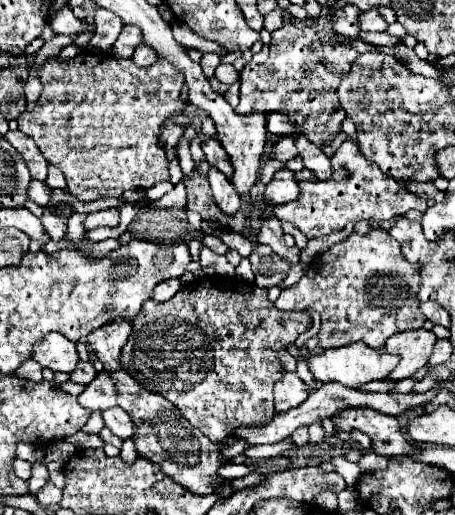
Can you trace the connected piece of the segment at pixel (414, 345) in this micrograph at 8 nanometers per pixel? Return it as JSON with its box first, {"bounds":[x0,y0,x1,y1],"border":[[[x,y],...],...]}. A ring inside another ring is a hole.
{"bounds":[384,327,436,381],"border":[[[424,327],[392,335],[384,349],[388,353],[398,353],[400,363],[388,375],[388,379],[400,381],[400,379],[412,377],[420,367],[424,367],[428,363],[434,343],[436,343],[436,335]]]}

